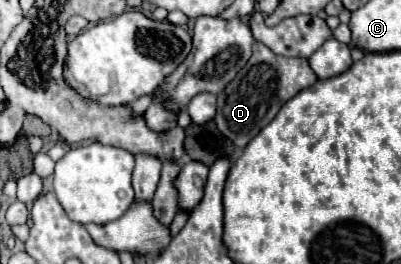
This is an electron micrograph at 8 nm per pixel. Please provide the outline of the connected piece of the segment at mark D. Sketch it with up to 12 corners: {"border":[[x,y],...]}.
{"border":[[255,41],[219,95],[217,129],[243,149],[317,75]]}

